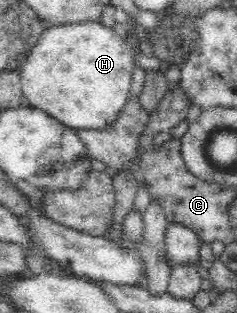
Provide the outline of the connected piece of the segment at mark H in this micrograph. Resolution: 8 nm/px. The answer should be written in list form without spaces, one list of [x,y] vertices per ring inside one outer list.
[[[87,20],[51,26],[44,29],[39,42],[31,47],[27,62],[23,63],[23,69],[20,71],[21,90],[29,106],[47,112],[65,126],[80,130],[101,130],[115,122],[130,97],[129,86],[134,72],[134,58],[130,50],[119,31],[103,25],[100,21]]]

